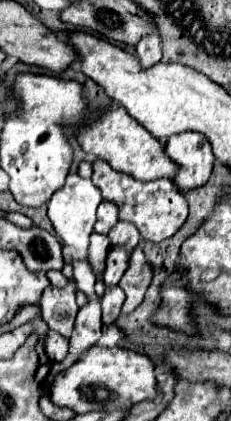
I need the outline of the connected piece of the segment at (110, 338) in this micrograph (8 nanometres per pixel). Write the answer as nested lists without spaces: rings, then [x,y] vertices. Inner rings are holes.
[[[111,325],[103,332],[98,344],[112,348],[117,346],[118,340],[121,338],[122,333],[116,325]]]

